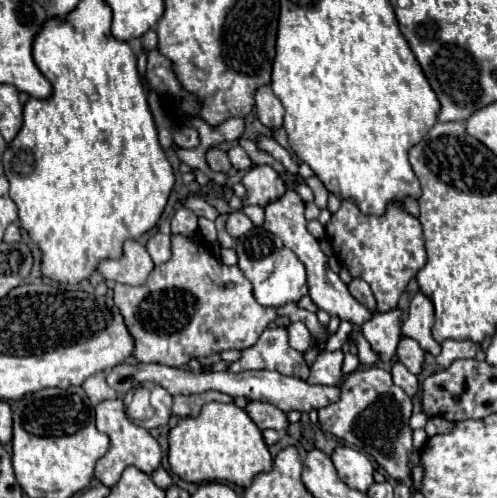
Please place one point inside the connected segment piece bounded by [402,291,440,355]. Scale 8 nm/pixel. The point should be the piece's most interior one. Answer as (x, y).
(418, 326)

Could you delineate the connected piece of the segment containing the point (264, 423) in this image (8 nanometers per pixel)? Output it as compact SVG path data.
M252 401L246 405L244 409L248 413L248 417L252 417L252 421L258 425L258 429L276 429L282 431L288 425L286 413L276 409L276 405L272 403L260 403L260 401Z

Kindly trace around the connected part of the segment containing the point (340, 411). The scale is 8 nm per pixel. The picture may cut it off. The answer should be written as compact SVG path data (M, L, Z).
M366 367L356 369L350 375L344 377L340 383L340 399L336 403L330 403L318 411L320 425L324 431L344 439L350 445L356 445L370 453L376 463L396 481L410 481L410 455L412 455L412 429L410 429L410 415L412 415L412 399L392 383L392 375L379 367Z

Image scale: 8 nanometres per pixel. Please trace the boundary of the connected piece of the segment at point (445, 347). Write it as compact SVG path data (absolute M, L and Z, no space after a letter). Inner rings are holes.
M448 339L442 343L442 353L436 357L438 365L448 367L456 359L472 359L476 355L476 345L472 341L456 341Z

